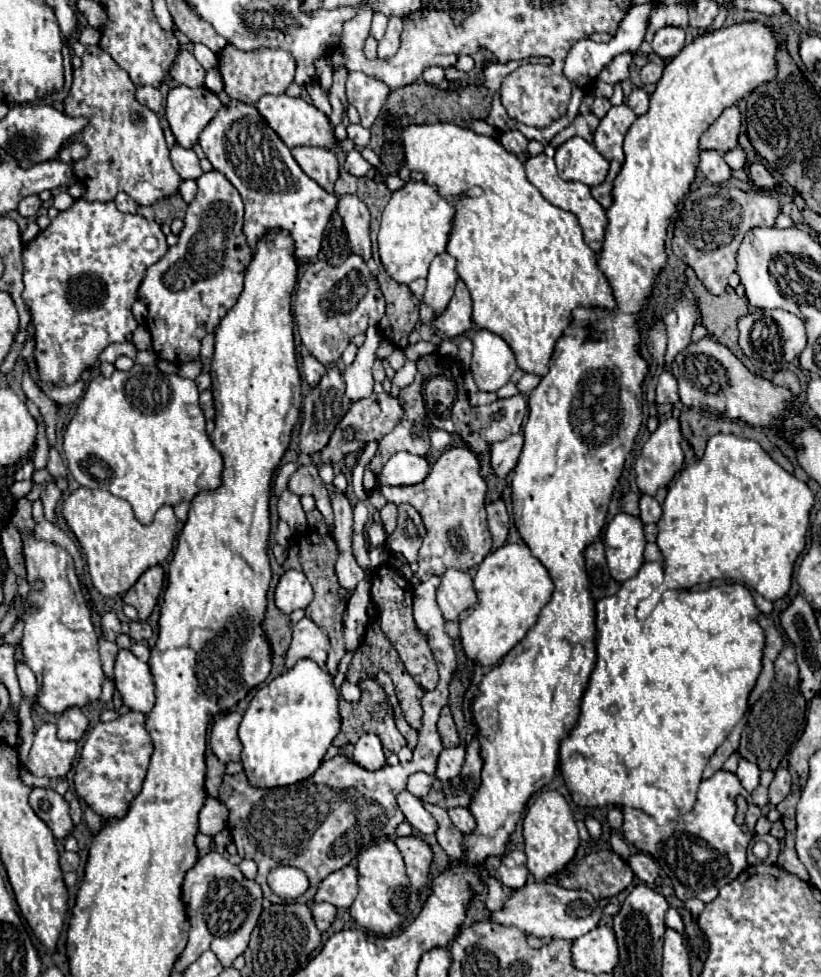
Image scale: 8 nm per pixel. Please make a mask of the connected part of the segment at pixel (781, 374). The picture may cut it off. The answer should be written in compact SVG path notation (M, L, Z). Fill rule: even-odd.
M779 370L779 372L775 372L773 382L775 382L775 384L779 384L779 386L789 388L789 390L799 398L801 386L799 386L799 378L797 378L793 372L789 372L789 370Z

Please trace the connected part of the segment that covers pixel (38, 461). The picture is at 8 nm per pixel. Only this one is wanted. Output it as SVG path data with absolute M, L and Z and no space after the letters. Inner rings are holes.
M39 424L39 434L37 434L37 446L33 452L33 464L35 470L41 470L47 466L47 458L49 458L49 446L47 446L47 438L45 438L45 424Z

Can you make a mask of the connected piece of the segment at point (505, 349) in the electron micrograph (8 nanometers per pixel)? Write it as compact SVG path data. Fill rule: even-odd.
M479 330L473 336L471 374L483 392L497 392L517 370L517 360L511 346L489 330Z

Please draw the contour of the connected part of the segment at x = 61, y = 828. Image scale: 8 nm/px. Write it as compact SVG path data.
M33 788L29 804L35 814L51 828L55 838L65 838L73 830L69 804L53 788Z

